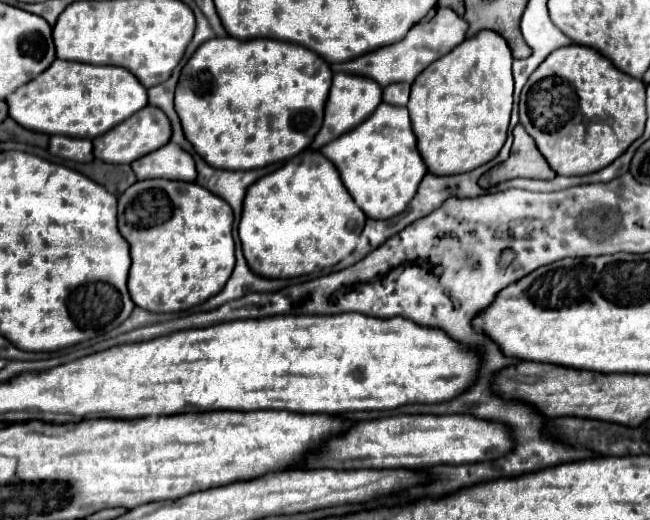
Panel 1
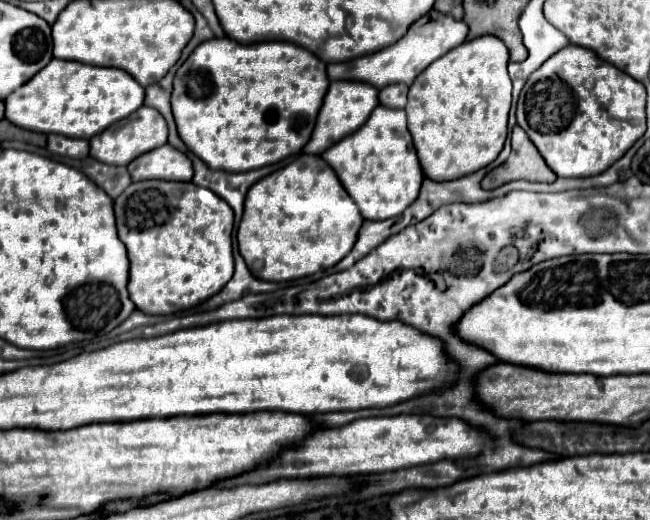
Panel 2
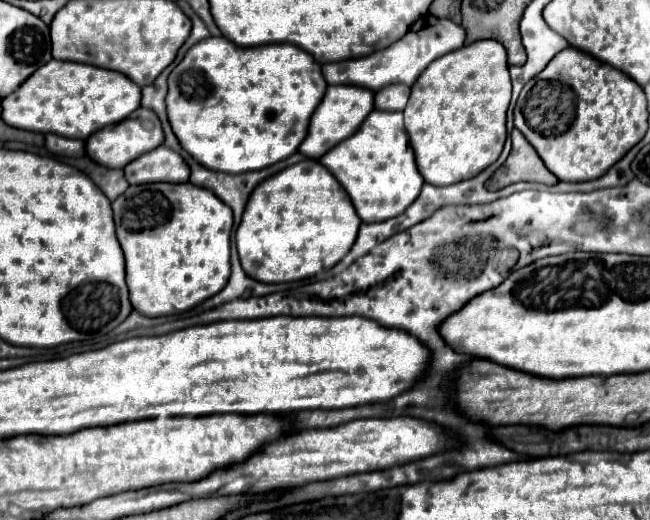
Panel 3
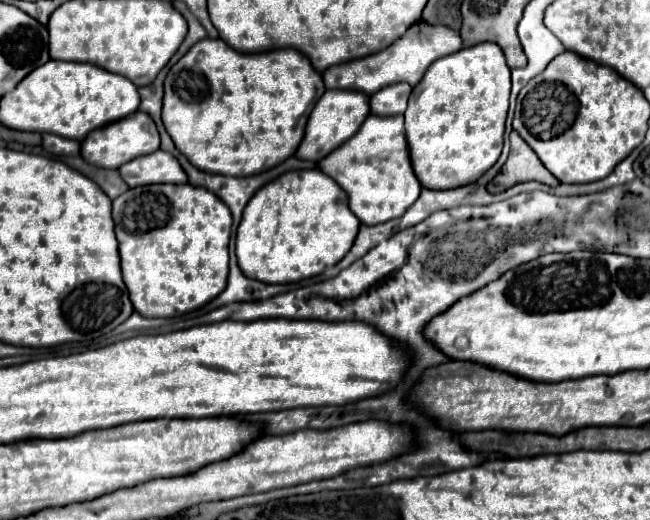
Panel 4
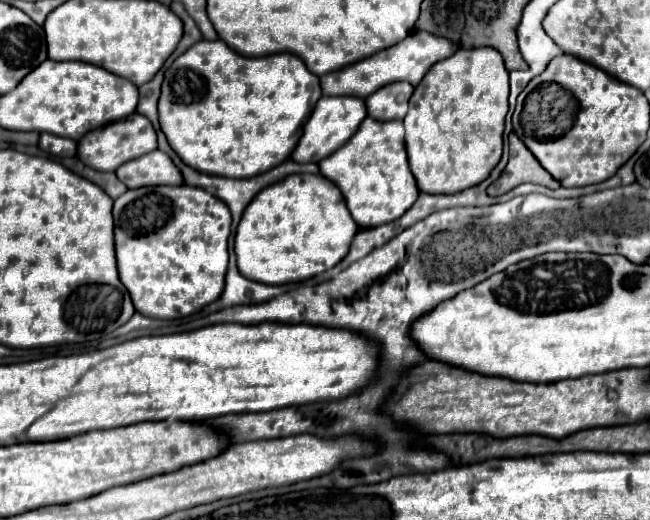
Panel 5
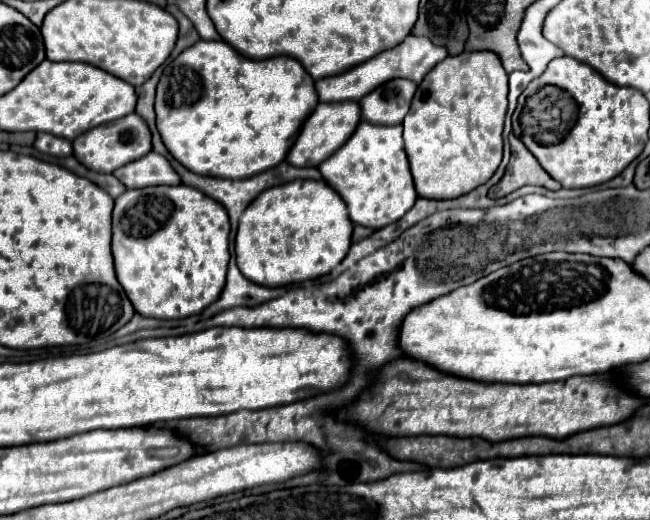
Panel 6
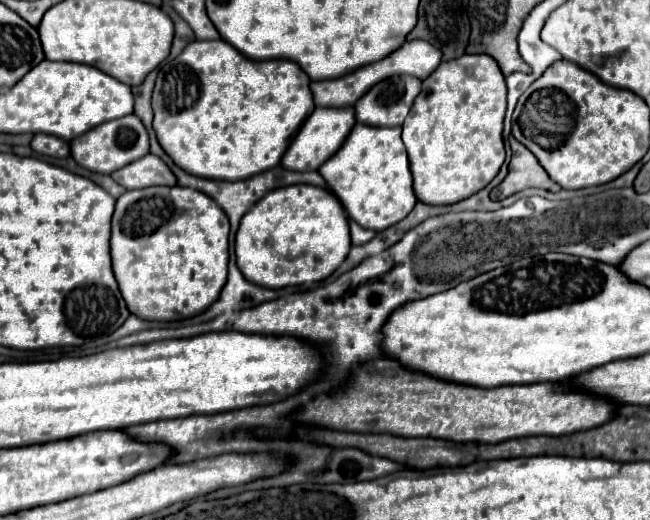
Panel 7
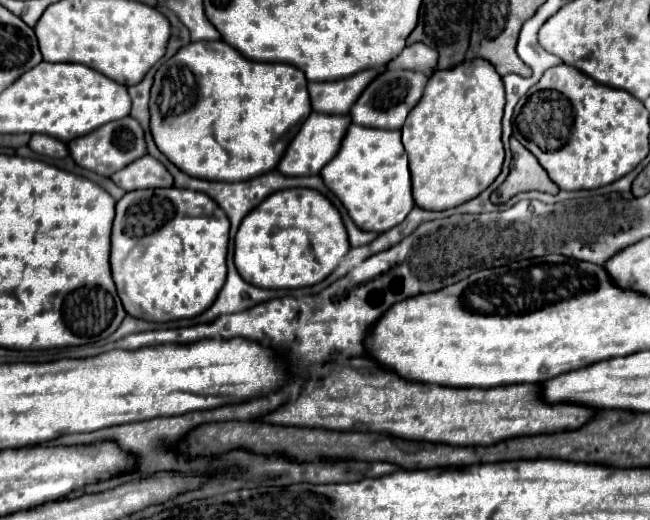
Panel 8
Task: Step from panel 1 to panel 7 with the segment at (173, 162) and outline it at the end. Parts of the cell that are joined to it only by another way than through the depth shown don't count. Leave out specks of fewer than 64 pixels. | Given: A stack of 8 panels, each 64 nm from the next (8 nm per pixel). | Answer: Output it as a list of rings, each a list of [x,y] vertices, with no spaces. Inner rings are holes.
[[[148,154],[112,174],[112,178],[126,190],[148,188],[148,186],[172,186],[176,184],[170,168],[154,154]]]

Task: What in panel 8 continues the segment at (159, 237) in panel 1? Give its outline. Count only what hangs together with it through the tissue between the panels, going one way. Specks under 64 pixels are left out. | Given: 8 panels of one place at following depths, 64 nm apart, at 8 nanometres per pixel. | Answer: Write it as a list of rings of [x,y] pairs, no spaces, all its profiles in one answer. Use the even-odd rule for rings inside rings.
[[[184,188],[126,192],[116,202],[110,266],[128,316],[148,322],[194,318],[212,306],[226,280],[230,222],[206,194]]]

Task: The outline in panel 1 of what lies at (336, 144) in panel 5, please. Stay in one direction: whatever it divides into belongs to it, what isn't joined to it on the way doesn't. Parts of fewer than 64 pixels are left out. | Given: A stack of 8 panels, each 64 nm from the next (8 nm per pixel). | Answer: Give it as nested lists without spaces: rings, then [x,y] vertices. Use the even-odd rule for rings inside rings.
[[[334,74],[332,88],[324,108],[324,124],[320,128],[320,136],[316,136],[316,144],[312,144],[312,150],[320,150],[324,144],[336,140],[336,136],[342,136],[344,132],[356,128],[356,124],[364,122],[380,102],[382,102],[382,88],[374,80],[368,80],[364,76]]]

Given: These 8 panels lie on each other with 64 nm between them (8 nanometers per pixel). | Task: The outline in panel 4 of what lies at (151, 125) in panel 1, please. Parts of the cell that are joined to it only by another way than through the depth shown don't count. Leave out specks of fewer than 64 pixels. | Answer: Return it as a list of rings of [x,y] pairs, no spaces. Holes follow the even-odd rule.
[[[134,112],[132,116],[126,116],[124,120],[118,120],[116,124],[108,124],[104,128],[98,128],[96,132],[90,132],[82,140],[80,154],[88,164],[94,164],[98,168],[120,168],[122,164],[144,156],[148,152],[154,152],[160,148],[160,136],[156,130],[156,124],[146,112]]]

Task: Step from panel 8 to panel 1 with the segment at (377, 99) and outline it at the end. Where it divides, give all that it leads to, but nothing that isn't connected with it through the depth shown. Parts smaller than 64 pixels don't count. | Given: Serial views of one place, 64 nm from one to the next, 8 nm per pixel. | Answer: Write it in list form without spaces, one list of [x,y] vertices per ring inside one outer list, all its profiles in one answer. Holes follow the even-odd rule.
[[[404,82],[390,84],[388,88],[382,90],[382,100],[392,104],[392,106],[406,106],[408,96],[410,96],[410,86]]]

